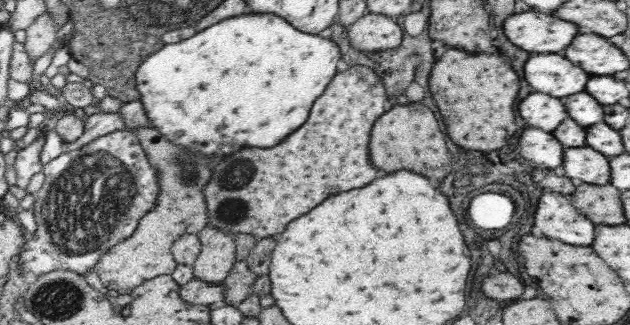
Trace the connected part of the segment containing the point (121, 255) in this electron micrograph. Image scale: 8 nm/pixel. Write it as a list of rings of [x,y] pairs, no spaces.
[[[153,127],[137,130],[149,162],[156,165],[160,193],[157,204],[143,218],[133,233],[109,252],[101,256],[95,265],[94,272],[98,274],[104,287],[117,290],[118,294],[131,294],[134,288],[152,278],[161,275],[171,275],[178,265],[171,254],[173,241],[182,234],[198,234],[206,227],[207,209],[203,199],[203,186],[209,182],[212,171],[207,165],[207,159],[185,151],[183,147],[169,142]]]

